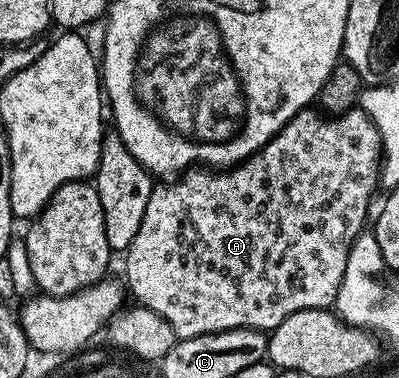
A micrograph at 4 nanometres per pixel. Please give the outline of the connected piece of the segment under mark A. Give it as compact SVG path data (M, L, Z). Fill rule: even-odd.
M311 106L302 108L296 116L289 118L285 127L268 144L261 146L261 150L257 150L240 164L227 166L222 170L208 170L203 166L195 166L170 182L159 182L152 187L149 206L145 206L145 218L141 218L137 235L133 237L133 242L127 247L125 253L126 291L130 295L131 292L135 295L136 305L153 310L153 314L161 314L161 318L165 318L165 322L173 326L176 337L181 340L234 328L270 330L285 322L289 314L297 314L297 310L330 309L334 305L336 294L339 293L349 250L359 233L364 231L366 224L363 223L366 220L368 223L369 213L372 211L371 199L375 196L375 187L378 189L381 184L382 166L381 134L369 118L369 114L362 108L358 106L350 108L339 116L324 114Z

